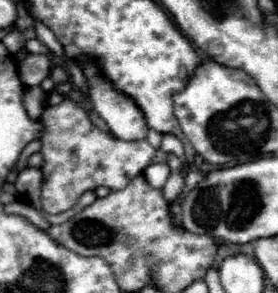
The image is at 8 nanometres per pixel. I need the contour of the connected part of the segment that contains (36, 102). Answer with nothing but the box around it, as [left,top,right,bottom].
[24,85,46,119]

